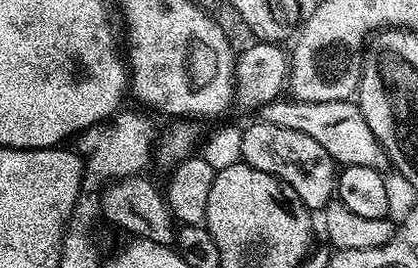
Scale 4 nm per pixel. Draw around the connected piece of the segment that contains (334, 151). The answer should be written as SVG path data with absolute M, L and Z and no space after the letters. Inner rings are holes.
M282 97L260 108L259 119L263 123L283 125L283 129L296 129L299 133L307 133L307 137L319 141L319 145L323 145L323 149L331 153L334 163L341 167L367 165L376 171L384 172L390 166L388 153L379 145L375 133L371 133L371 125L367 125L360 107L348 99L299 101L292 97Z

